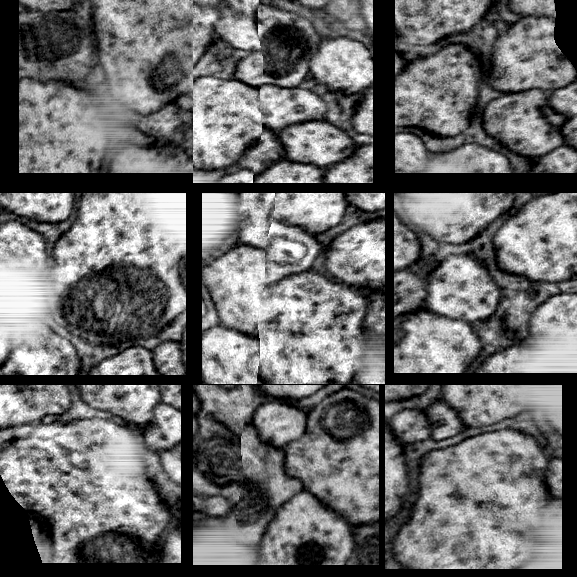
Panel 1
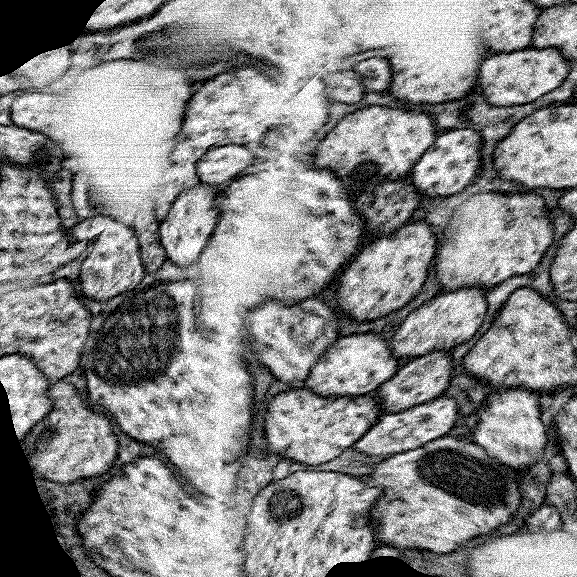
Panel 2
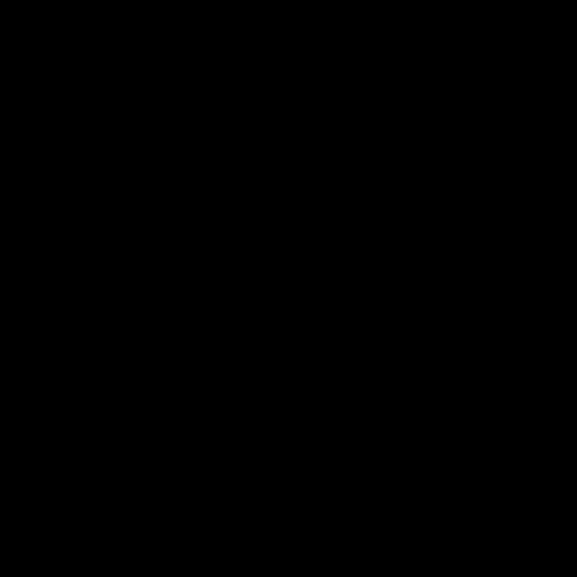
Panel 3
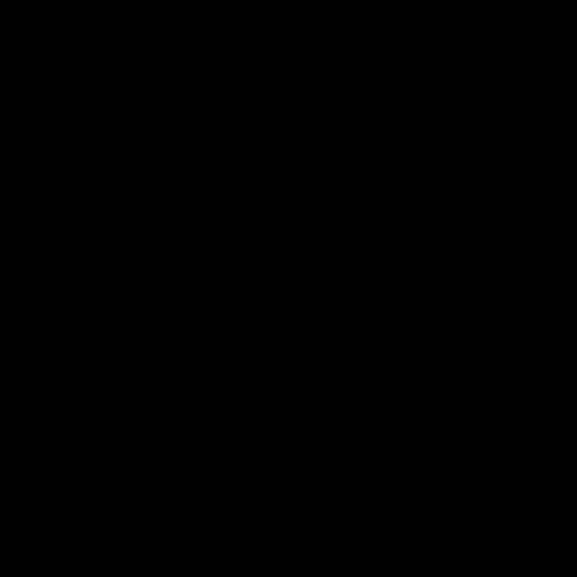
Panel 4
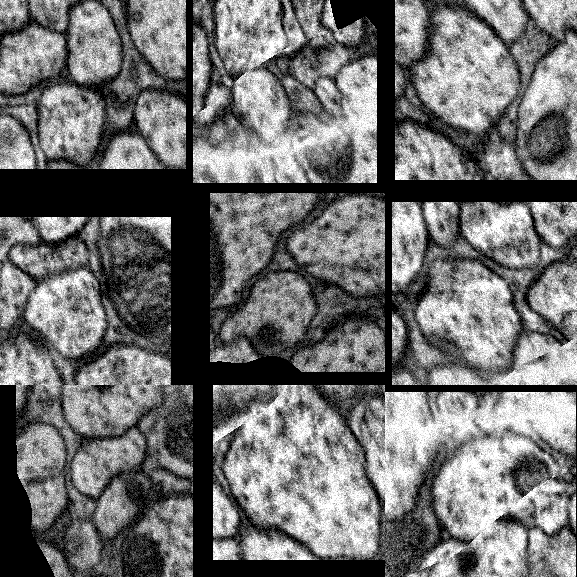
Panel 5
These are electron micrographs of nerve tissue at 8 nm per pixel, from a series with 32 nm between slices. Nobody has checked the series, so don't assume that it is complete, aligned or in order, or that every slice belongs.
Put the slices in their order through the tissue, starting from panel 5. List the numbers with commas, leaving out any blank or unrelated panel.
5, 2, 1

